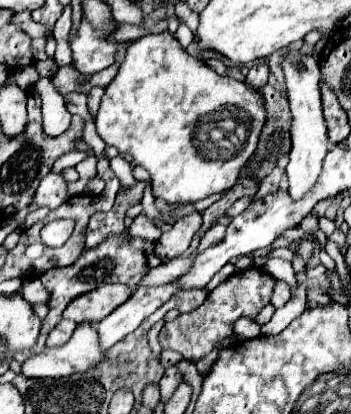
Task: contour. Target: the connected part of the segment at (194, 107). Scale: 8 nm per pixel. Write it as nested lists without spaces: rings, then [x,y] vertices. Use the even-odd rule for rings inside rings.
[[[149,34],[135,40],[127,50],[123,66],[105,88],[95,126],[105,144],[115,146],[121,154],[131,154],[139,166],[149,170],[155,196],[163,198],[167,204],[193,204],[235,186],[241,166],[257,148],[265,124],[263,104],[259,92],[233,78],[223,78],[207,64],[191,58],[171,34]]]

